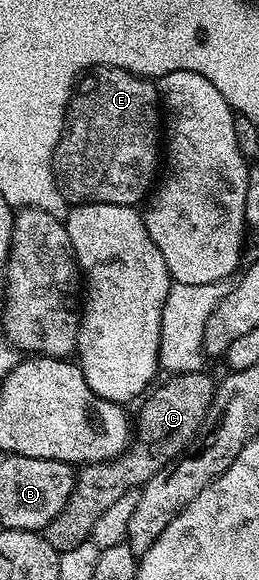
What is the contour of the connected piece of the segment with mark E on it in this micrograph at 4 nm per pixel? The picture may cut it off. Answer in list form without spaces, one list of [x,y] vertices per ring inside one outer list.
[[[115,66],[93,67],[77,83],[68,103],[62,139],[54,149],[54,183],[67,199],[78,204],[95,202],[137,207],[138,202],[147,201],[155,185],[154,169],[157,166],[159,169],[160,99],[157,85],[151,79]]]

